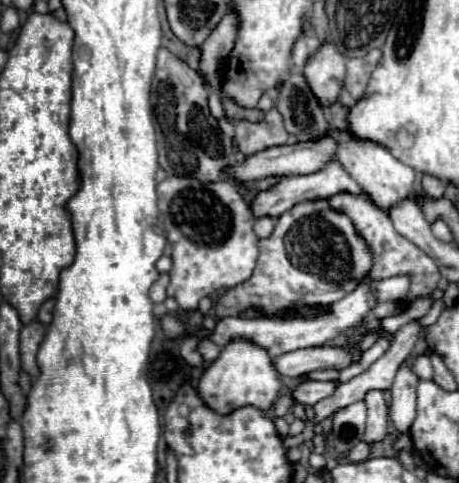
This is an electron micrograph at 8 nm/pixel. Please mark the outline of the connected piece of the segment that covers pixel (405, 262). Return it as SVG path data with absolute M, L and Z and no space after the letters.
M337 194L337 196L333 196L329 200L329 204L337 212L343 212L343 214L347 214L351 218L351 222L355 224L357 234L365 240L367 248L371 250L373 266L371 266L371 270L367 274L371 280L377 282L377 280L385 280L385 278L401 276L401 274L411 276L411 286L409 286L407 298L377 302L377 306L373 308L373 312L377 316L397 316L403 310L407 310L417 298L427 298L437 288L437 282L439 282L441 274L439 274L439 268L437 268L435 260L431 260L431 256L427 256L427 252L423 252L419 246L415 246L413 242L409 242L407 238L397 234L393 224L391 224L391 220L387 218L387 214L383 214L377 206L369 204L367 200L363 200L359 196L353 196L353 194Z

